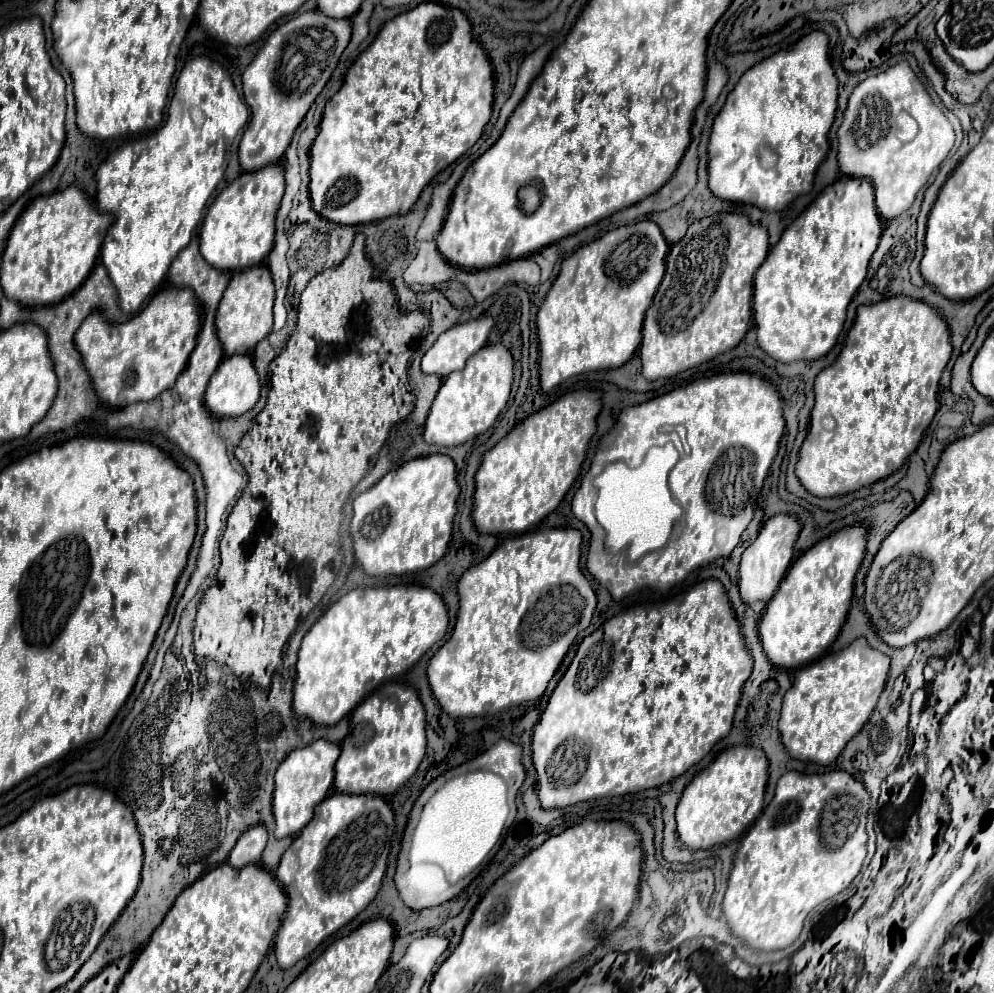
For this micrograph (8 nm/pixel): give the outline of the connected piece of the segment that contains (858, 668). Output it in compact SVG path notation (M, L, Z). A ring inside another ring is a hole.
M855 639L849 647L845 647L837 655L823 657L799 669L793 677L793 687L785 693L785 707L779 719L779 733L781 733L781 741L787 753L799 761L831 765L837 759L837 755L843 751L847 741L855 737L861 731L861 727L867 723L867 719L871 717L887 681L889 661L891 659L885 653L869 647L865 639Z

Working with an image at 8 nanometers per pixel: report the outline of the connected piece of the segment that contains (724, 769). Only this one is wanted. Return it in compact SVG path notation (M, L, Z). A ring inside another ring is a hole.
M751 745L729 747L685 787L677 805L677 839L697 851L739 839L759 817L767 785L767 757Z

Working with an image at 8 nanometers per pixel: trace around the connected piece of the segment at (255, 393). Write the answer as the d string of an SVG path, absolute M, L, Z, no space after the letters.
M233 355L221 361L217 371L213 373L207 391L205 391L205 407L213 417L239 417L255 407L259 401L259 377L253 367L249 355Z

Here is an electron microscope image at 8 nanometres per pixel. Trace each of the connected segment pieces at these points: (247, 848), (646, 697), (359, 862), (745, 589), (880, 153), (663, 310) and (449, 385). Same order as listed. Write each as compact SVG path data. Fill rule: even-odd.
M263 825L247 829L239 837L237 845L233 847L233 851L229 855L229 863L235 869L241 869L241 867L251 865L251 863L259 863L261 861L261 853L265 849L265 843L267 843L267 829Z
M717 579L701 581L671 601L641 603L635 609L629 609L625 613L611 617L609 621L605 621L603 627L599 627L595 633L591 633L589 637L585 637L581 641L573 663L569 665L567 673L555 687L545 711L541 713L539 721L533 727L531 749L533 749L533 765L537 769L537 795L539 795L541 805L545 809L557 809L557 807L573 805L577 801L591 801L591 799L601 799L601 797L635 793L635 791L659 787L659 785L669 783L671 779L683 775L691 765L699 763L719 739L727 737L727 733L731 731L735 705L739 703L741 687L749 675L751 675L751 655L747 653L747 647L743 645L743 635L741 635L739 623L735 619L733 609L729 607L723 585Z
M331 793L315 807L315 817L293 839L275 871L289 899L275 937L275 957L281 969L307 957L375 899L387 869L393 829L395 817L383 797Z
M787 513L773 515L771 519L767 519L763 523L757 539L743 551L741 565L739 565L739 591L741 591L743 603L755 603L755 601L767 603L775 595L781 579L785 577L785 573L791 565L793 547L799 537L799 531L801 531L801 525L797 521L797 517L787 515Z
M901 61L883 73L867 77L853 89L843 123L837 129L837 139L841 173L871 179L877 211L889 221L903 215L913 205L919 189L949 155L955 143L955 131L943 111L933 105L913 69ZM903 113L917 123L917 133L911 139L905 139L901 131L899 115Z
M719 213L705 217L689 227L685 237L677 241L665 259L665 277L655 293L651 307L643 321L643 341L641 341L641 363L643 377L655 381L661 377L673 377L681 371L697 367L729 349L735 349L745 337L751 323L751 297L753 297L753 277L759 265L765 261L769 251L767 229L763 225L751 223L747 215L739 213Z
M501 343L485 345L483 349L479 349L479 353L467 359L467 365L461 371L451 373L443 381L431 405L429 417L425 421L423 439L427 443L455 447L485 433L497 421L499 413L507 405L511 383L513 383L513 357L509 349Z

